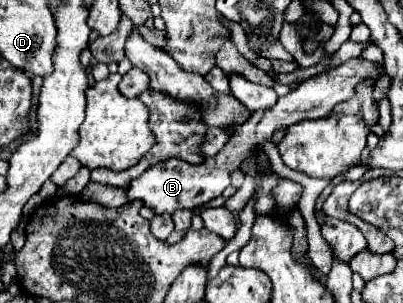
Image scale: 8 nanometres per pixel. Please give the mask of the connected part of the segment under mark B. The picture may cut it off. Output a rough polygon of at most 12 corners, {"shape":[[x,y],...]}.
{"shape":[[354,57],[254,111],[218,155],[166,159],[128,185],[156,213],[222,195],[276,129],[328,115],[376,85],[384,67]]}

